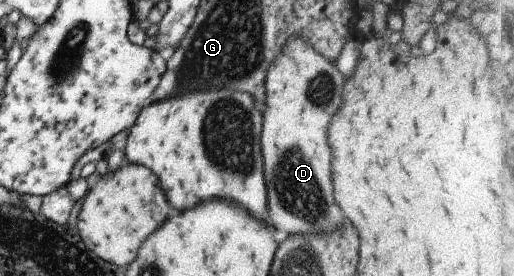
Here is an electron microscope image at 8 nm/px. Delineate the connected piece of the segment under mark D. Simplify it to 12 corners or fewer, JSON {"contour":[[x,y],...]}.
{"contour":[[301,36],[268,65],[268,220],[342,222],[326,126],[345,78]]}

